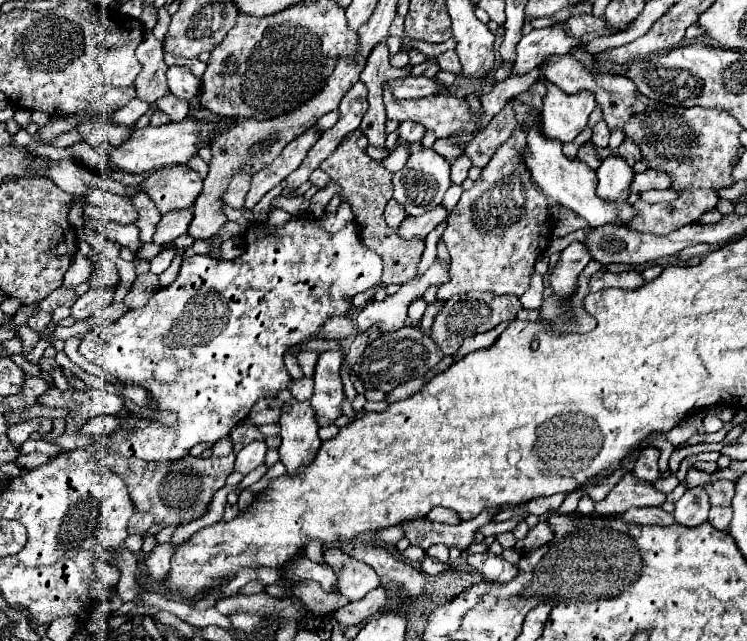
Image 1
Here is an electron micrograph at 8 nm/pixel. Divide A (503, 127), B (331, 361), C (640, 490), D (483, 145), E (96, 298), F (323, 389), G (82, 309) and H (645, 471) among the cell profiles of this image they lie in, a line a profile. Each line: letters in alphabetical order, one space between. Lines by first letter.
A D
B F
C
E G
H

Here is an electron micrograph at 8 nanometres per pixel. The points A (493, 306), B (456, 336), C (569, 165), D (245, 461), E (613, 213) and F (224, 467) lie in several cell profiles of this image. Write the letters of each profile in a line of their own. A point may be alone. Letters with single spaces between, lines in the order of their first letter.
A B
C E
D
F

